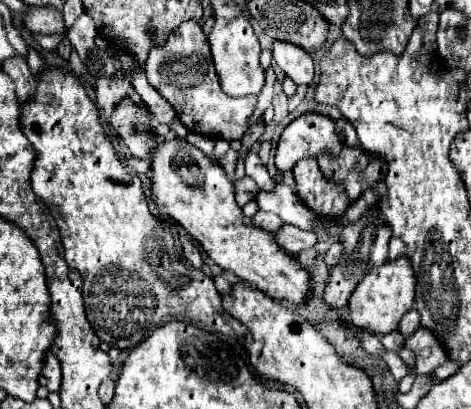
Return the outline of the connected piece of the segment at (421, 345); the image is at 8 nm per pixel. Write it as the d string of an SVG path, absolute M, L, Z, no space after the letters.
M416 328L412 336L406 336L404 346L416 354L416 364L414 368L408 366L408 372L432 374L438 364L446 362L446 354L442 354L442 344L438 344L438 338L434 338L434 334L426 332L424 328Z

